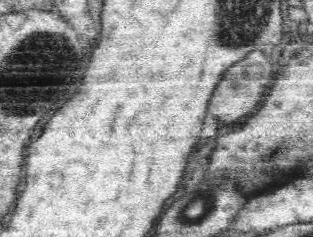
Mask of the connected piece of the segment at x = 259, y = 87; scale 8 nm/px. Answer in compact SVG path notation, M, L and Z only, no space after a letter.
M251 50L246 58L234 62L234 66L222 72L222 82L214 88L212 98L208 102L208 114L216 118L222 128L224 124L234 124L238 118L254 112L256 104L262 100L262 95L266 94L271 84L272 76L272 60L264 58L260 50Z

